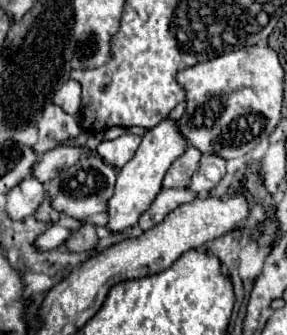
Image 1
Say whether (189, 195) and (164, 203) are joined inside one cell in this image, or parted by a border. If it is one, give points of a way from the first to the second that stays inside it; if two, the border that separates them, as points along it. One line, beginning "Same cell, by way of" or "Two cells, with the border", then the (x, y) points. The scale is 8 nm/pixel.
Same cell, by way of (175, 196)

